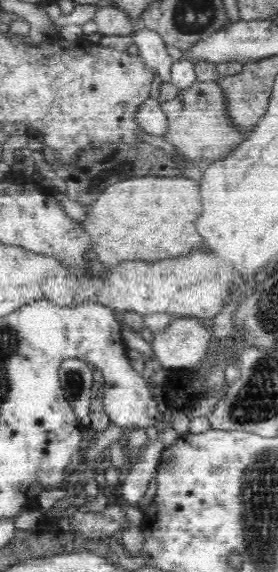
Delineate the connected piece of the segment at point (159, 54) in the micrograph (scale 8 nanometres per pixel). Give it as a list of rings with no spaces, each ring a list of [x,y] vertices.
[[[139,28],[132,35],[138,47],[138,57],[143,58],[148,69],[154,70],[162,83],[171,82],[174,59],[166,52],[166,43],[156,31]]]

